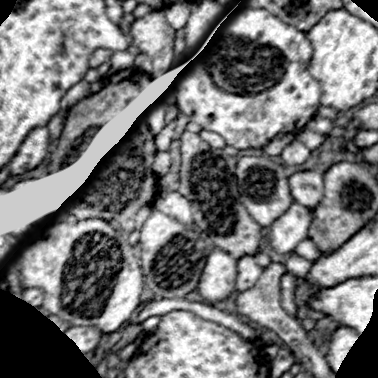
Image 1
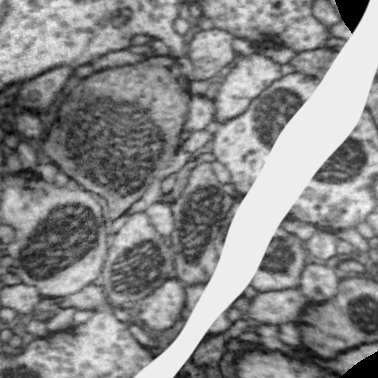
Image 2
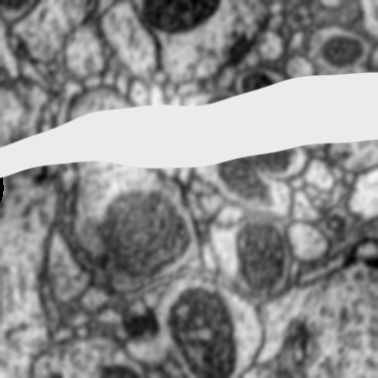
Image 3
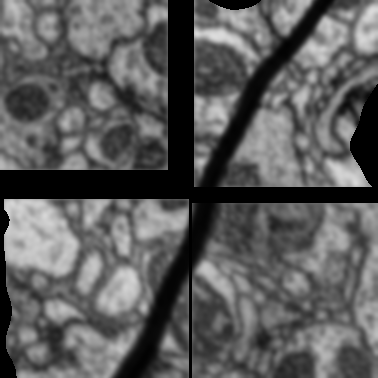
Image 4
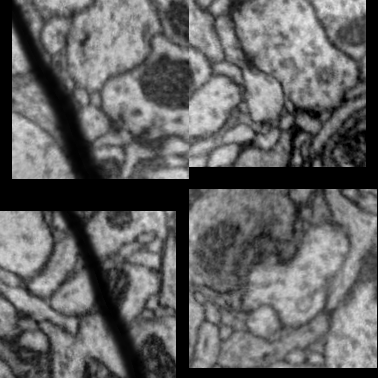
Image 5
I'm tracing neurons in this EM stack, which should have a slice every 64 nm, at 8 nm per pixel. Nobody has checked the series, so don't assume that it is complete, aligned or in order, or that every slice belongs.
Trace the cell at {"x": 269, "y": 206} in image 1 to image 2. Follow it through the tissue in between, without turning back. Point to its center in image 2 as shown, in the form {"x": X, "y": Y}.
{"x": 276, "y": 260}

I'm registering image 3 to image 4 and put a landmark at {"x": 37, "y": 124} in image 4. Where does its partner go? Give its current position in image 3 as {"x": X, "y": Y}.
{"x": 335, "y": 69}

